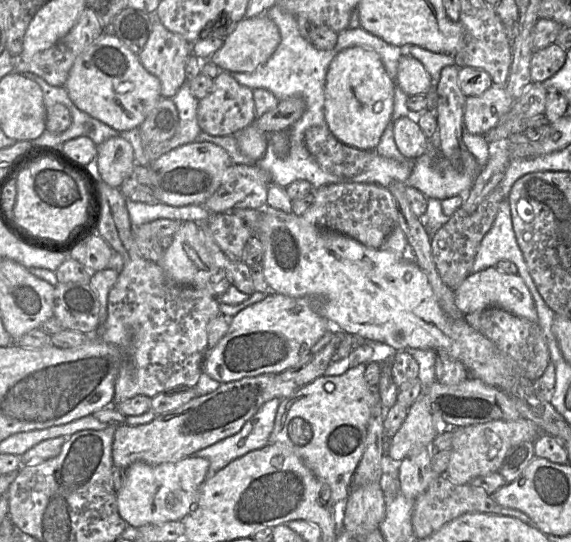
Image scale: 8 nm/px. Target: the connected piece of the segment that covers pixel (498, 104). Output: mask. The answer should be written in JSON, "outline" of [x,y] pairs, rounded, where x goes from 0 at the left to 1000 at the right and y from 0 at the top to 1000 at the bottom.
{"outline":[[[869,155],[839,177],[816,179],[811,240],[849,251],[893,205],[900,186],[886,159]]]}

